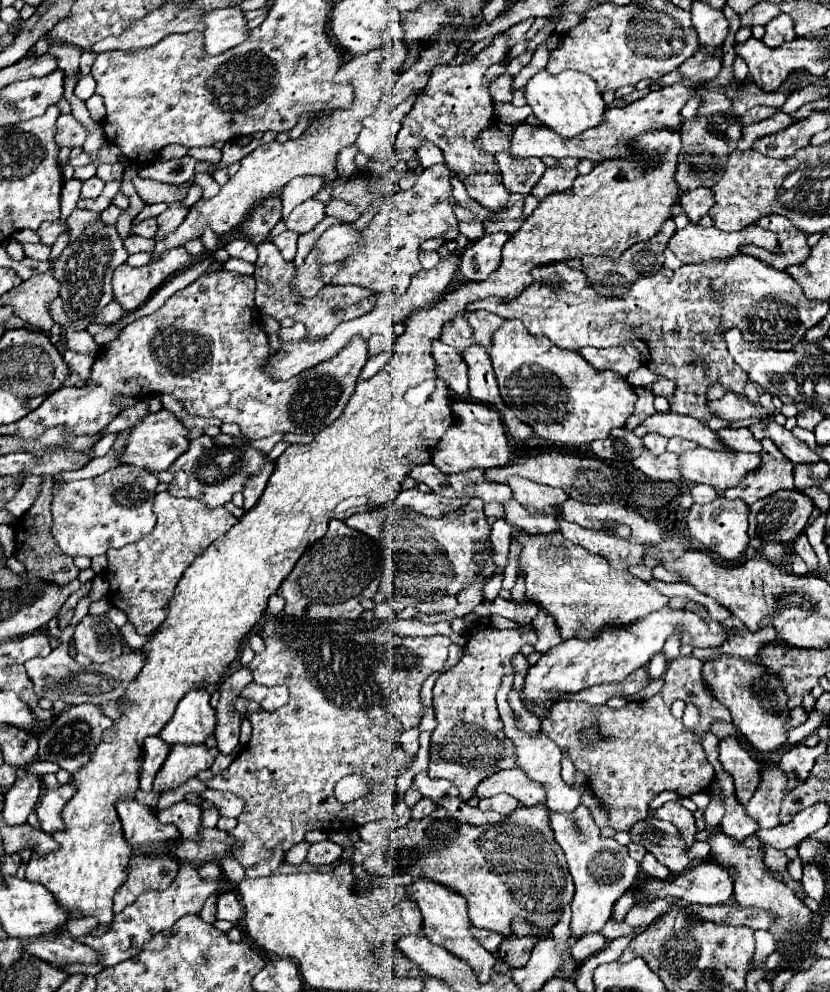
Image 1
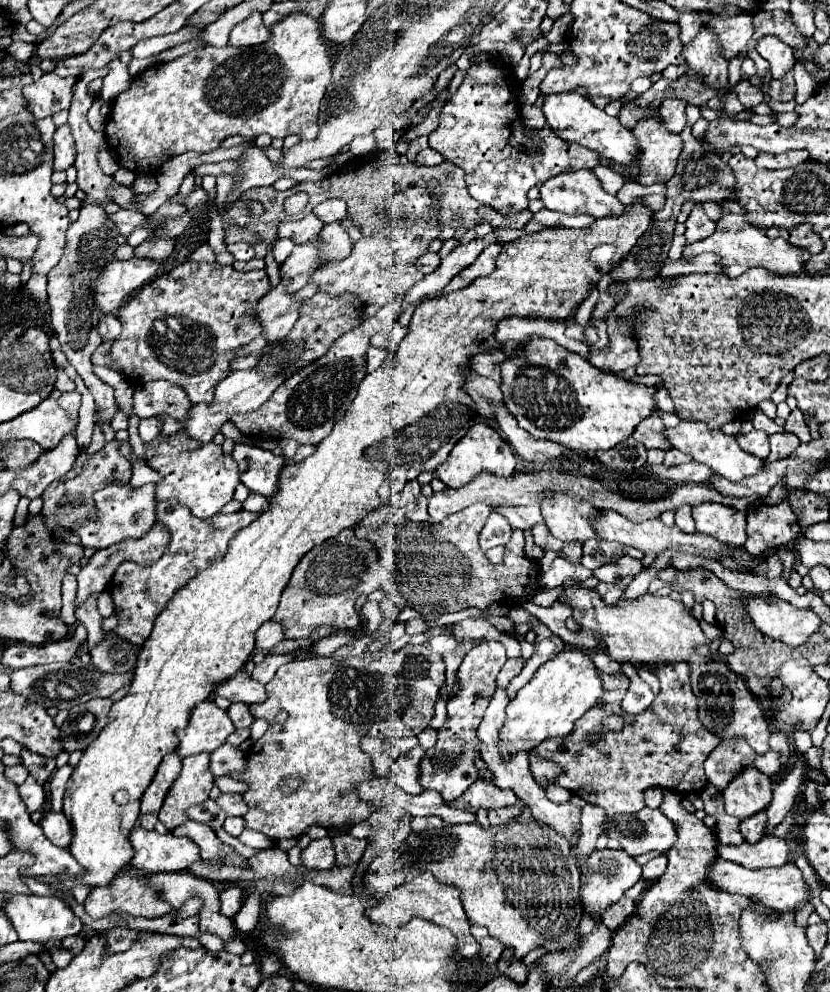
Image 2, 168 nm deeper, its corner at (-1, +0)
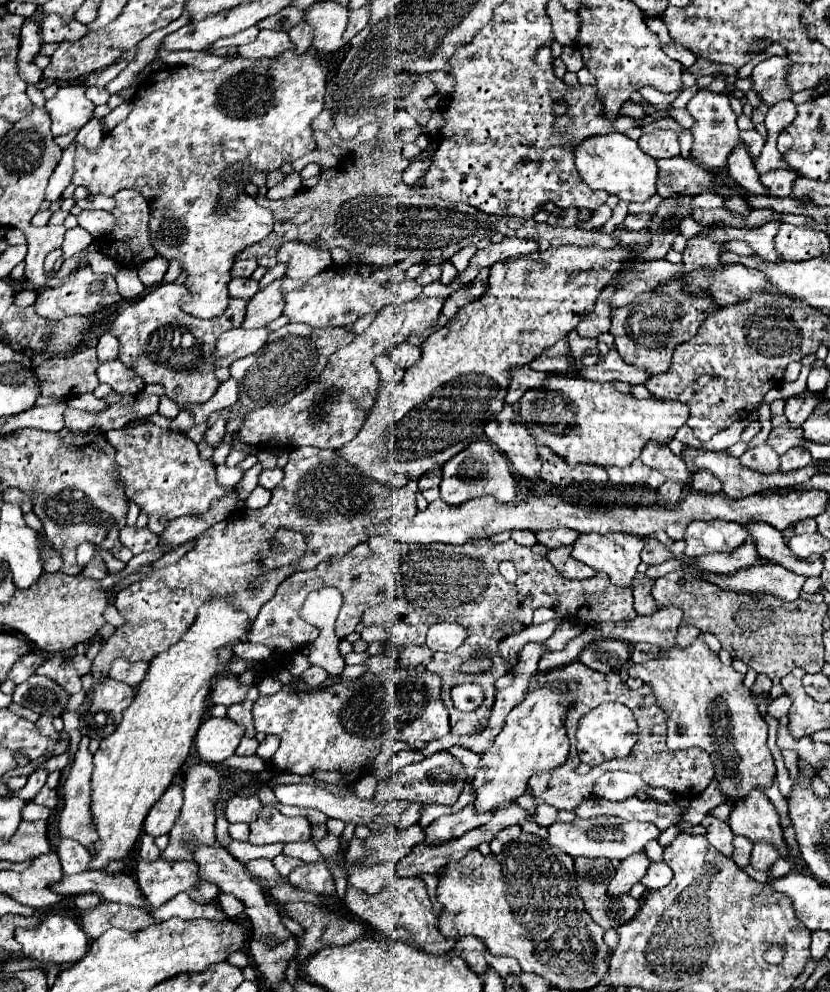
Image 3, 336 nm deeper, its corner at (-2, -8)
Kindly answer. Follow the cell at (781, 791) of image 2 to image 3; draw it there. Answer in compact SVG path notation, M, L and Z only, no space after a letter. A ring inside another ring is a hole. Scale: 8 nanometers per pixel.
M756 843L752 847L752 853L750 853L750 865L756 869L756 871L770 871L770 867L776 863L778 859L778 851L774 845L770 843Z

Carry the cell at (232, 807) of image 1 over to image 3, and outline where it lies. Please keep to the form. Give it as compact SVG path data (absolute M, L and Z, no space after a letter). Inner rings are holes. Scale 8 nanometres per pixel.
M250 795L250 797L230 797L228 803L226 803L226 819L230 823L252 823L258 813L262 809L262 803L258 799L258 795Z

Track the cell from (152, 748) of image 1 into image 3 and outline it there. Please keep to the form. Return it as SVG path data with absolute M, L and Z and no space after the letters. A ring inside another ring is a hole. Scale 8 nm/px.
M172 785L166 789L166 793L154 803L150 813L144 819L144 833L150 837L168 835L174 821L178 819L182 809L182 789L180 785Z

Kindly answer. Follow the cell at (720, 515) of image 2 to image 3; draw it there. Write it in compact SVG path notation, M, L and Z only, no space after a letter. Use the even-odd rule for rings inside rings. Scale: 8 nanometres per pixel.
M692 521L686 529L686 555L698 557L718 551L734 551L746 541L748 533L738 523Z

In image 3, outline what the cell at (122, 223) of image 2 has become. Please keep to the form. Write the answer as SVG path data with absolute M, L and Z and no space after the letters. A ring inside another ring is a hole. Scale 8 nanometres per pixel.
M82 211L78 215L78 223L94 237L110 233L110 229L114 229L114 217L106 211Z

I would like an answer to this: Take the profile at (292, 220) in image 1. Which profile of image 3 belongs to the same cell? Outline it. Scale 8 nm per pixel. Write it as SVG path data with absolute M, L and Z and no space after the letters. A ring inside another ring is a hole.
M288 241L278 249L278 263L288 263L286 277L308 281L316 273L328 269L332 265L332 259L328 251L300 241Z

